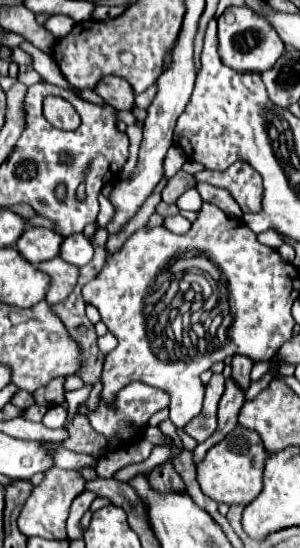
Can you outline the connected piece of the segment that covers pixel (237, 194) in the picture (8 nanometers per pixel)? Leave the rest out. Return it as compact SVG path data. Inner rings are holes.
M237 162L229 166L225 172L203 170L195 174L195 178L197 182L209 182L213 186L229 190L243 212L261 210L261 176L245 162Z

